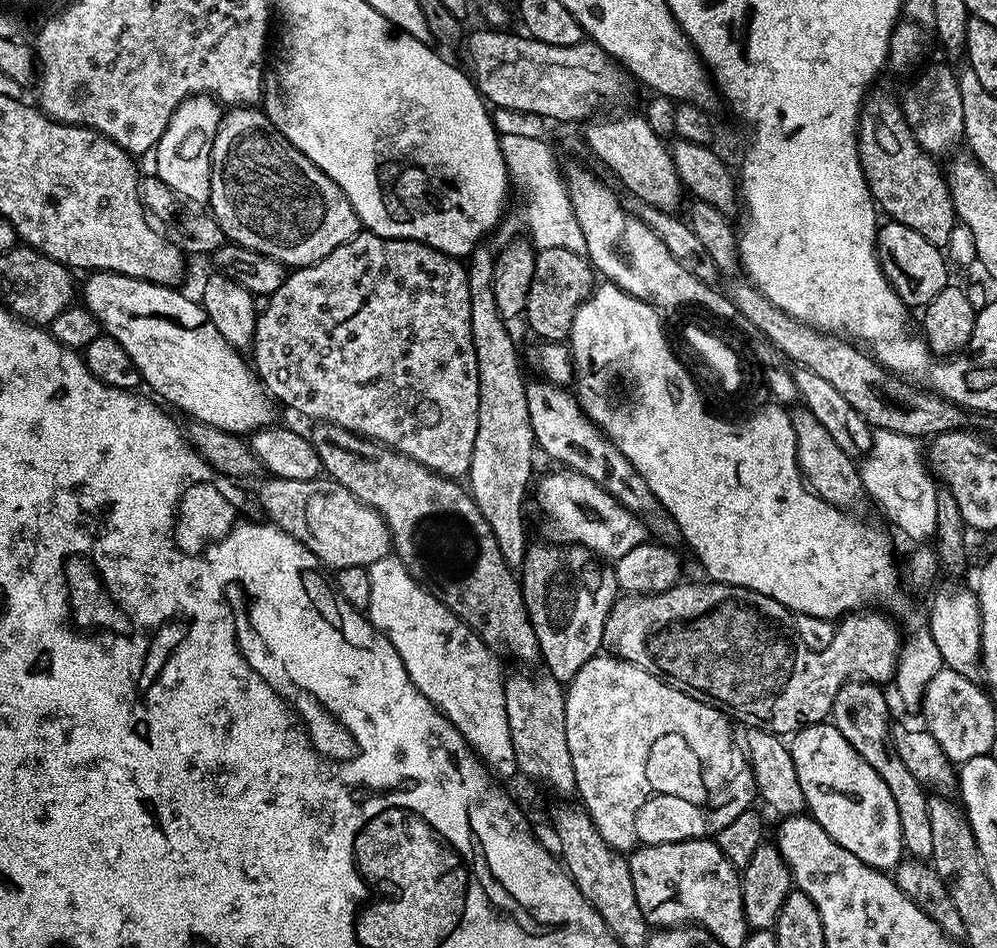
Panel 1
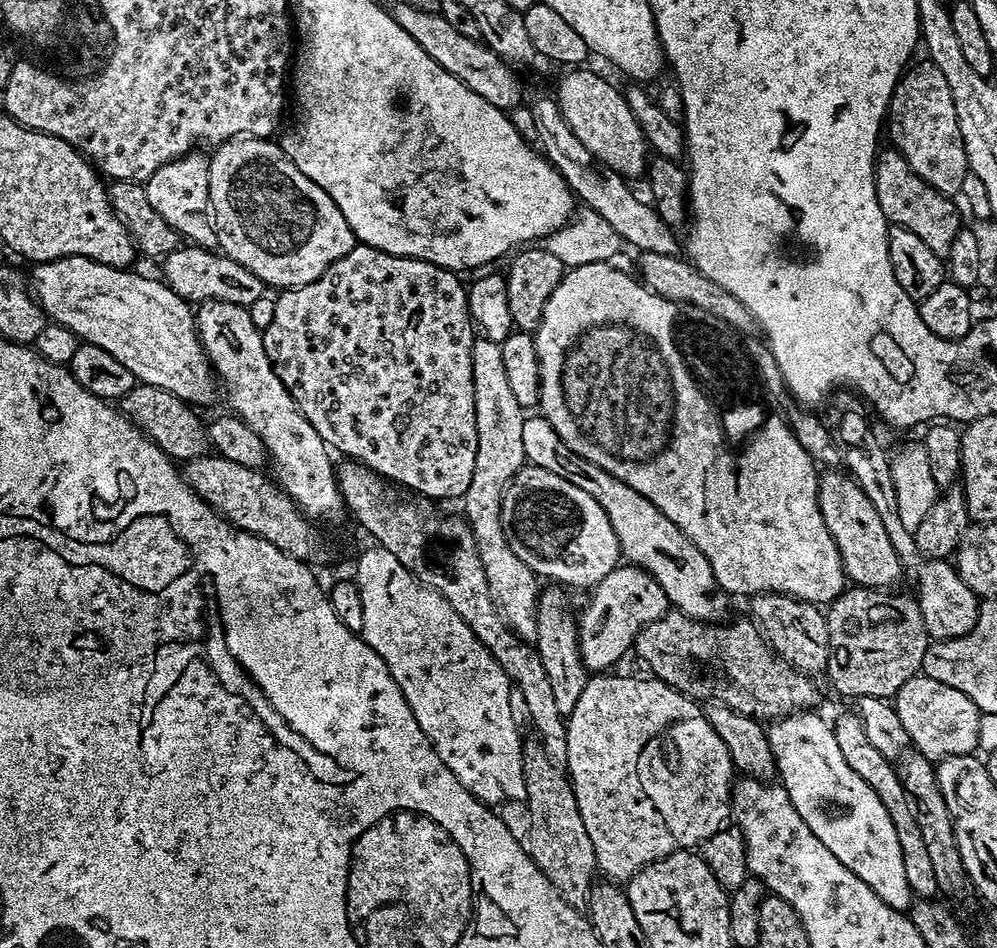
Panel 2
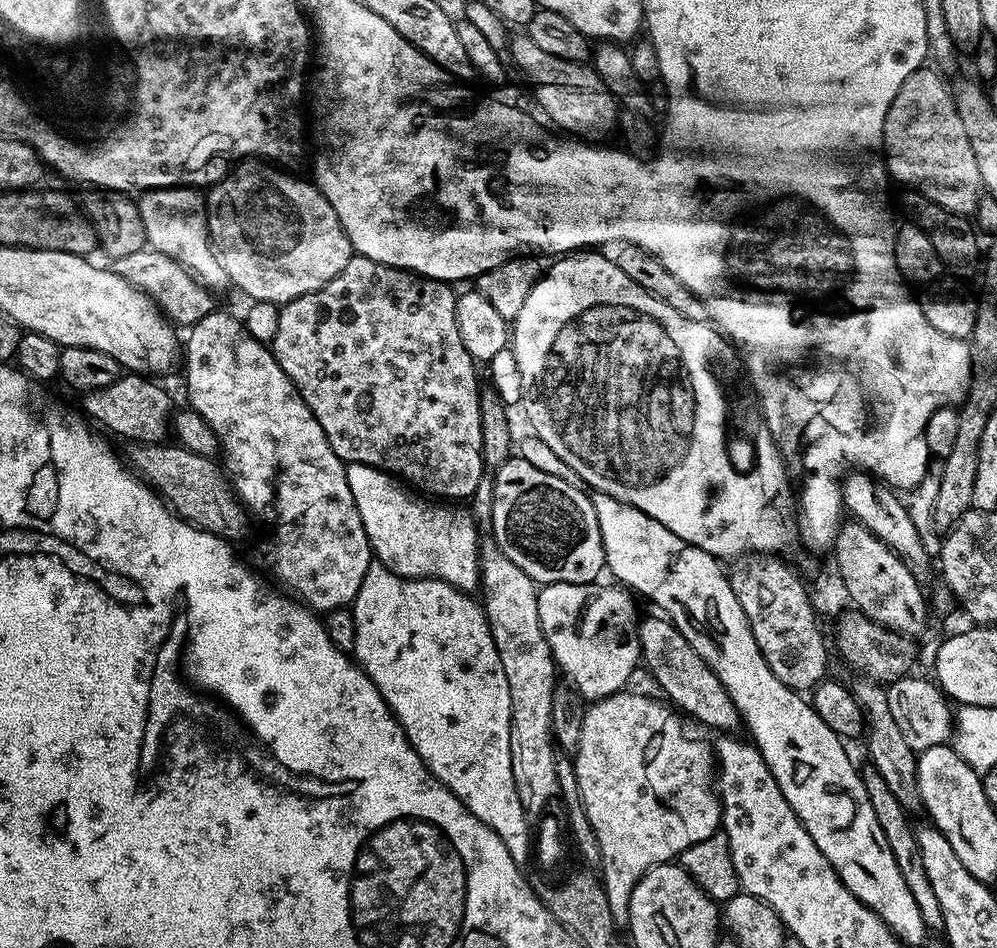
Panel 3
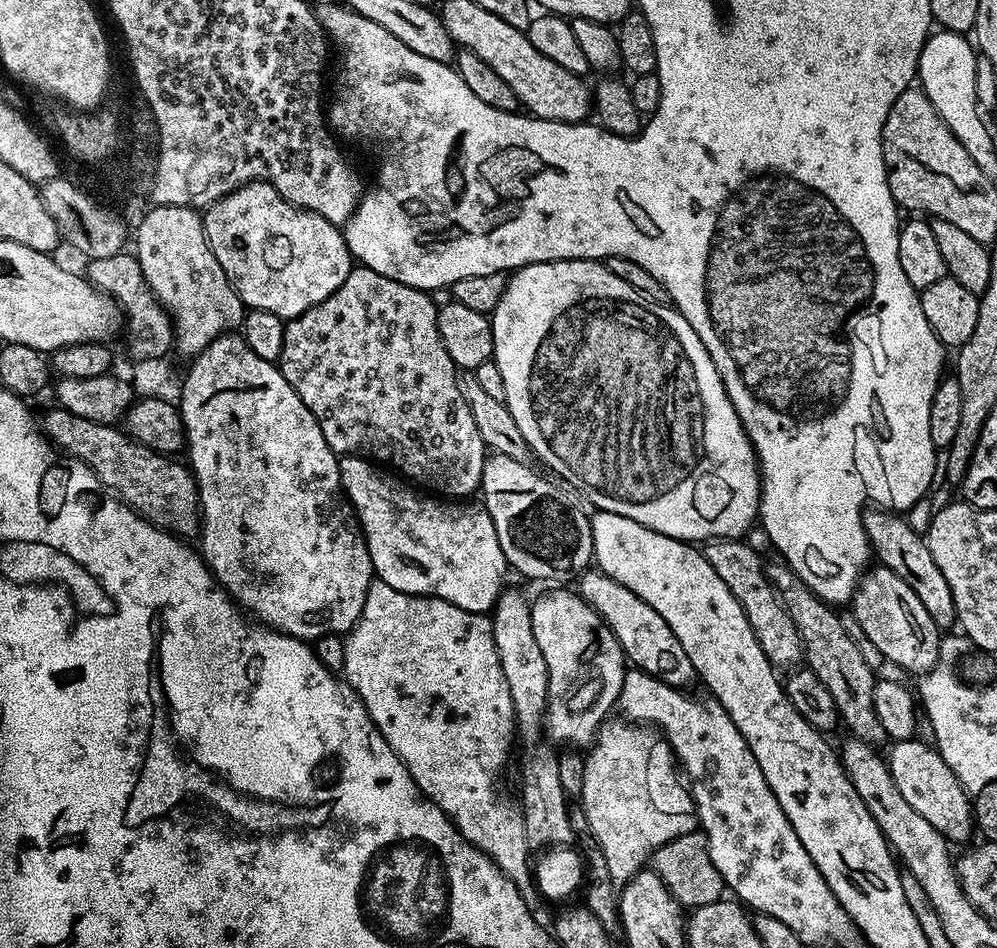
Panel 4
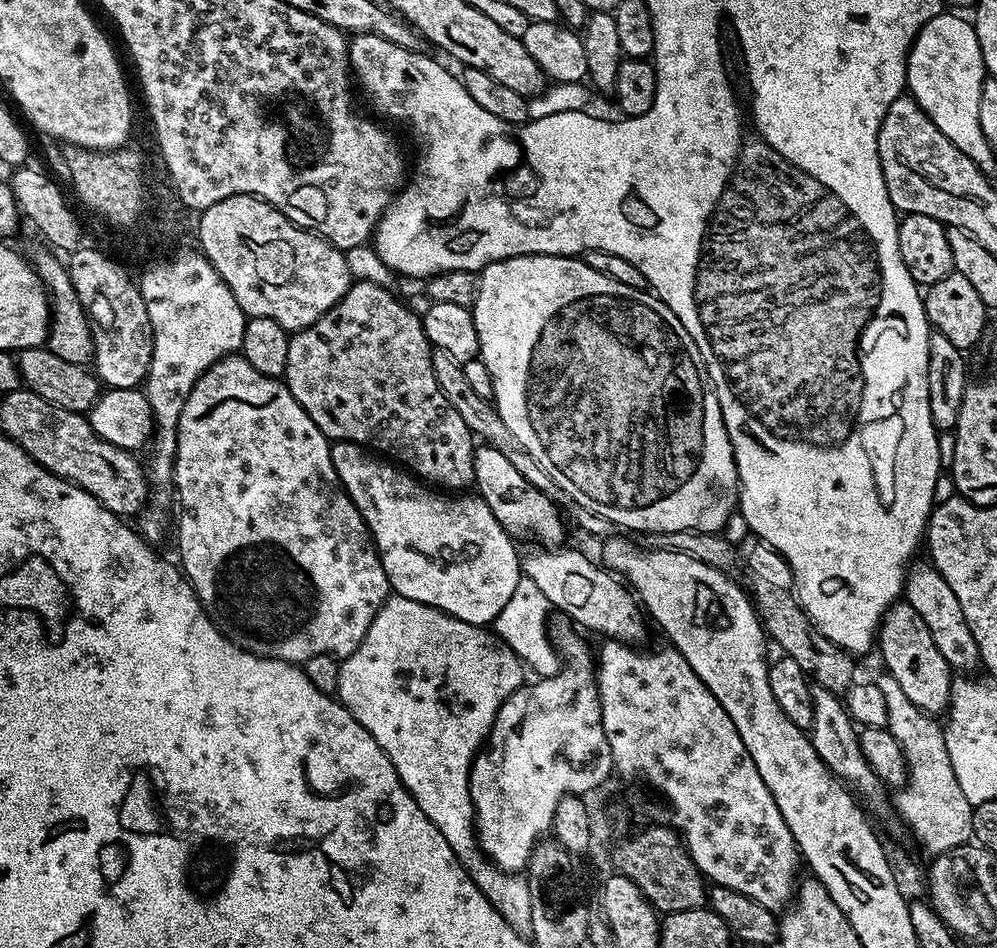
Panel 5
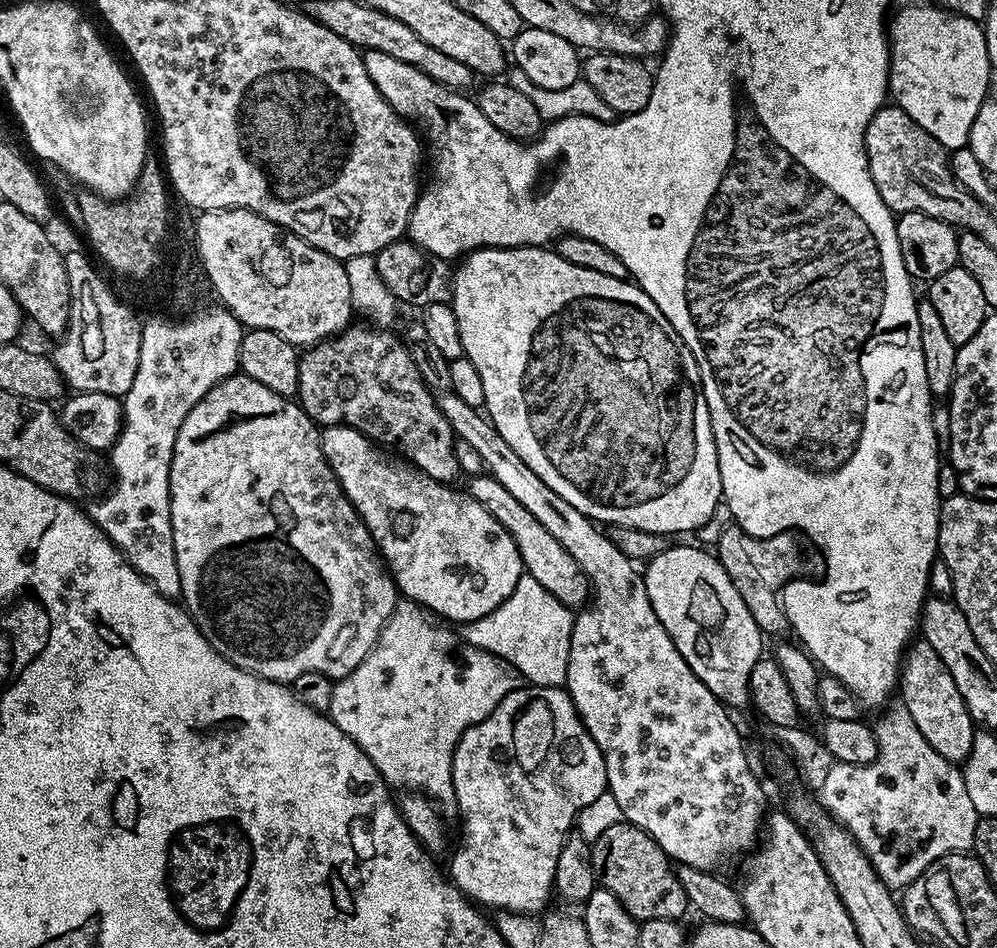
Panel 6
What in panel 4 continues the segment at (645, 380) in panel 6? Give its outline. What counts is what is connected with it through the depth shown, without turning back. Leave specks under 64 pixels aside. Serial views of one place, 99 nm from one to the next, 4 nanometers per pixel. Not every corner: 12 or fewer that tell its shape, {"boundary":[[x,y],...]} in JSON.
{"boundary":[[599,260],[490,313],[533,457],[685,542],[757,523],[702,338]]}

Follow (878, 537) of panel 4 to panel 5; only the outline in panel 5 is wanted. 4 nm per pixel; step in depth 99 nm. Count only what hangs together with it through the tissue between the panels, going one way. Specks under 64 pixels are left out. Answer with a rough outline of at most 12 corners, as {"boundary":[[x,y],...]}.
{"boundary":[[913,563],[903,595],[950,668],[972,672],[980,651],[954,590]]}

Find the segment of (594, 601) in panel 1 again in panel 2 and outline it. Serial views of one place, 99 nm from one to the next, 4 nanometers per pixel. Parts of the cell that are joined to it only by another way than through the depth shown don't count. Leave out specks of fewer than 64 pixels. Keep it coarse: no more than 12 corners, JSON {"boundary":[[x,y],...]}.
{"boundary":[[563,587],[536,604],[534,647],[558,714],[574,714],[590,673]]}

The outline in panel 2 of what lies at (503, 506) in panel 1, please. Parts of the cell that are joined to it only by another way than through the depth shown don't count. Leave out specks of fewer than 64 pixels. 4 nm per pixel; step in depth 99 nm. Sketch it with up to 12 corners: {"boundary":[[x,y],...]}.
{"boundary":[[473,339],[478,454],[462,497],[504,621],[536,639],[542,584],[508,545],[526,412],[502,350]]}

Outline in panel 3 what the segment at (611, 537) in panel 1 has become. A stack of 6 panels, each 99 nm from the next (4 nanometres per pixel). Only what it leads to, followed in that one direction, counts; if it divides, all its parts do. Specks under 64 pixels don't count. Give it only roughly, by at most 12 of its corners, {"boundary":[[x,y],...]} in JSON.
{"boundary":[[518,454],[491,535],[539,585],[606,568],[591,497]]}

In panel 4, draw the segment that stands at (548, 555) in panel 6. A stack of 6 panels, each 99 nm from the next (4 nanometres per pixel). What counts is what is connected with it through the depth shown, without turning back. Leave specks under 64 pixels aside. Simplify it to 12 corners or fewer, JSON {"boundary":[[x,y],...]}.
{"boundary":[[599,570],[578,595],[633,669],[675,688],[697,679],[654,606]]}

